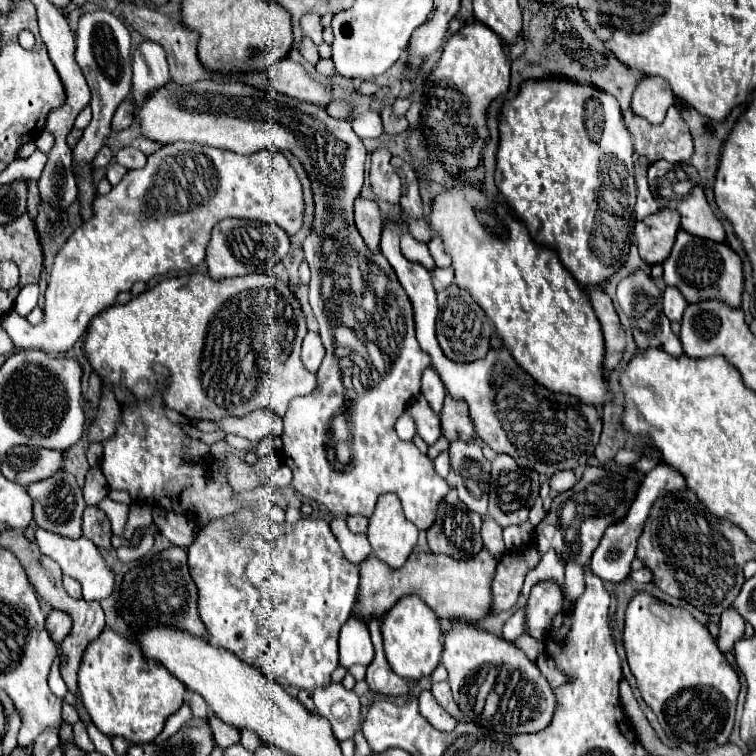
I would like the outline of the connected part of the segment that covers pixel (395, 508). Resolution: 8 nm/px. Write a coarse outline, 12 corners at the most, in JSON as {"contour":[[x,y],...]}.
{"contour":[[394,494],[368,520],[372,552],[400,568],[418,542]]}

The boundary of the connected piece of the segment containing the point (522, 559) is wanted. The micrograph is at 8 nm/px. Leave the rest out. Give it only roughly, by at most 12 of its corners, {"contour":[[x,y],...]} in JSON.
{"contour":[[536,544],[500,558],[492,612],[514,606],[528,568],[538,564]]}

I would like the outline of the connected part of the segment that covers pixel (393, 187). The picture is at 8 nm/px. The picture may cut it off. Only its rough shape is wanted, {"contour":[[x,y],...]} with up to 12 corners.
{"contour":[[384,148],[372,154],[370,186],[376,198],[398,204],[402,184]]}

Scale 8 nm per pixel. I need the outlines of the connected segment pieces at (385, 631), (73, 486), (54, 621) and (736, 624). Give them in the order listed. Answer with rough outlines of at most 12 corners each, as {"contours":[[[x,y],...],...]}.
{"contours":[[[418,596],[384,614],[388,664],[410,682],[444,648],[440,620]],[[66,470],[32,484],[40,528],[78,538],[82,490]],[[50,610],[46,630],[54,644],[62,644],[70,634],[68,614]],[[728,608],[720,616],[716,638],[722,652],[732,652],[744,634],[744,620]]]}

